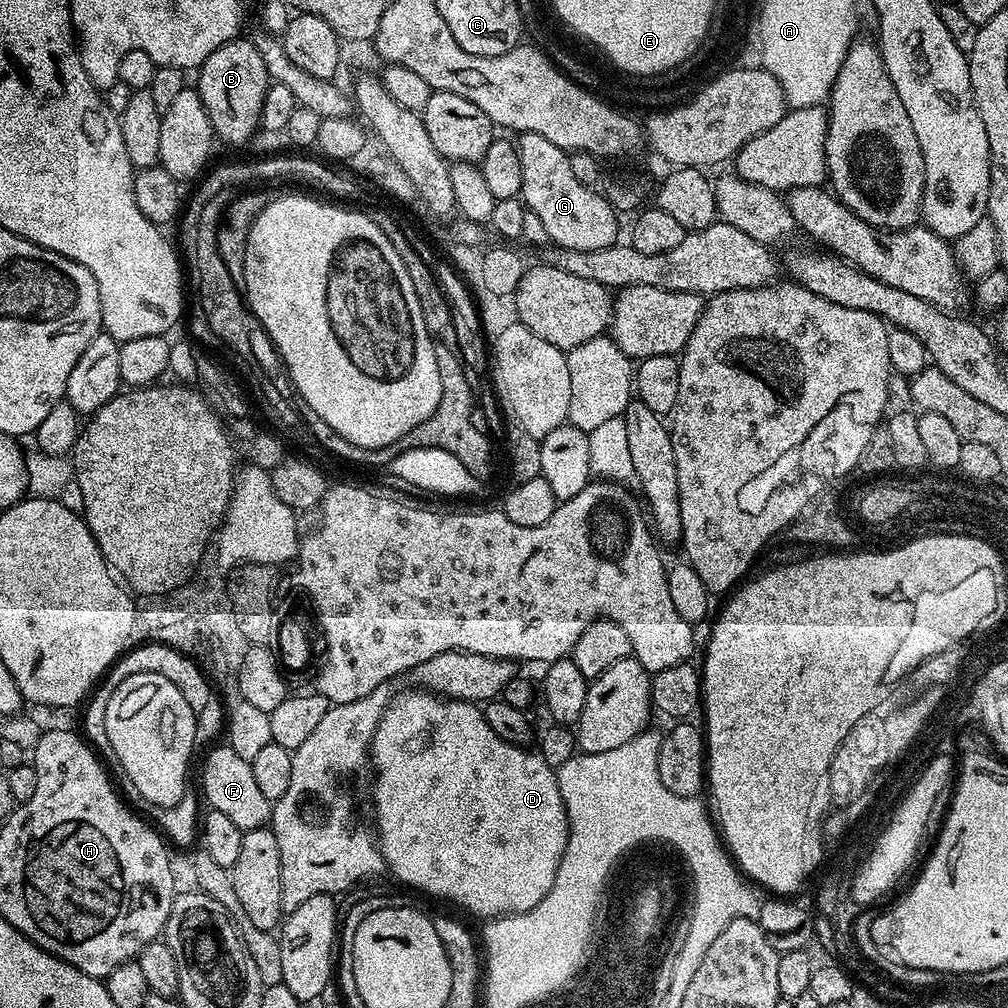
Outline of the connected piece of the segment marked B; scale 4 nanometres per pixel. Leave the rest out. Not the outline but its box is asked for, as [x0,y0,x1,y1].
[198,38,270,144]

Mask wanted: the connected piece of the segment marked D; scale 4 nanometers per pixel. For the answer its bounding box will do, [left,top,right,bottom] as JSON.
[370,692,568,918]

